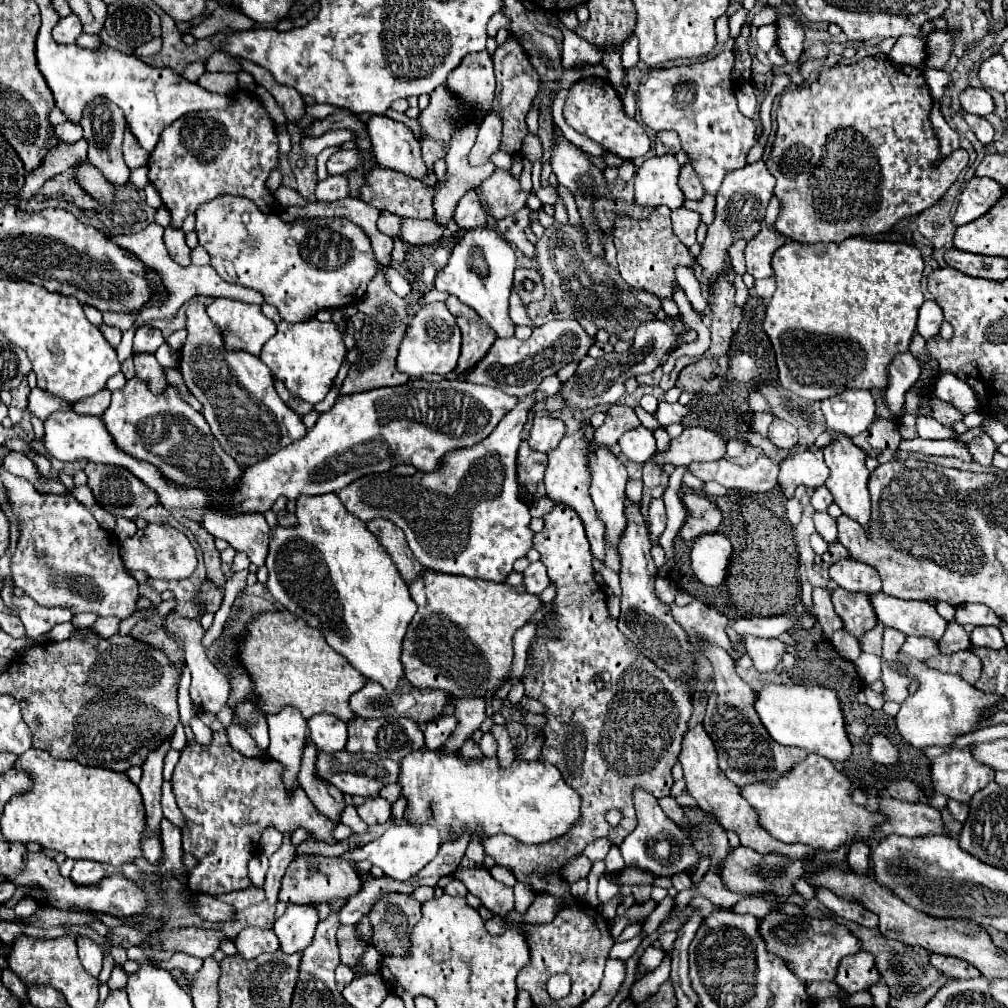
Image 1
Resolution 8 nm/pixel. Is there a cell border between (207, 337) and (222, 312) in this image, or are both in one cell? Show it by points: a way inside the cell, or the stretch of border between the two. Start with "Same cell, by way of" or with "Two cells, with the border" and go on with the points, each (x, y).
Two cells, with the border (206, 307), (211, 323), (214, 323), (215, 329), (221, 334), (223, 349), (226, 349), (227, 353), (243, 352), (259, 357)

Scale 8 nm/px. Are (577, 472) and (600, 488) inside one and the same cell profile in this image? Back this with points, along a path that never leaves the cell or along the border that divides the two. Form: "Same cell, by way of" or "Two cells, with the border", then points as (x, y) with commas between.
Two cells, with the border (589, 450), (587, 453), (587, 465), (591, 476), (590, 494), (594, 501), (598, 518), (605, 526), (605, 551), (602, 561)

